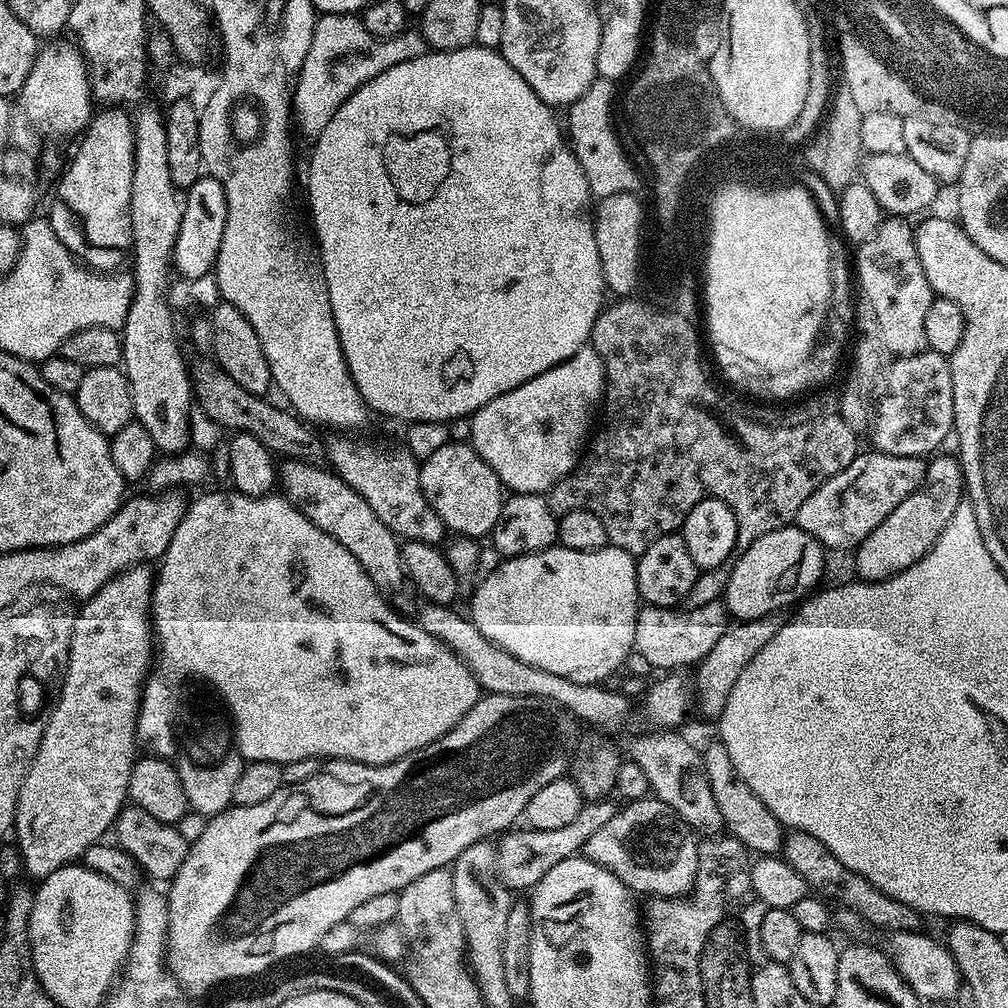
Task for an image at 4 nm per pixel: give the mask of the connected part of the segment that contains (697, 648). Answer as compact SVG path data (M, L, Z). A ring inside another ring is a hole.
M720 600L709 605L698 606L697 609L681 610L675 608L641 607L636 616L634 626L634 651L643 654L650 661L653 670L684 670L706 659L710 650L718 643L718 638L724 636L724 631L730 627L728 609ZM682 611L682 612L680 612Z

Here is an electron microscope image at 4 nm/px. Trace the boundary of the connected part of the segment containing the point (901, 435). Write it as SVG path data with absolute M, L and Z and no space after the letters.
M929 350L913 356L897 356L890 366L888 384L882 399L875 405L870 423L873 449L889 452L892 456L927 457L935 453L944 439L949 439L954 426L948 422L948 416L954 418L954 386L948 388L948 377L952 375L949 357Z

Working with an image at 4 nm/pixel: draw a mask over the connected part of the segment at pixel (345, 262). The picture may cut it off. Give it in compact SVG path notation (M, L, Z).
M473 46L471 48L456 48L453 52L437 52L430 50L422 58L414 58L410 62L402 62L398 66L390 66L390 70L382 70L378 78L370 78L366 86L354 90L342 106L338 106L338 114L330 118L326 130L322 130L320 136L315 137L312 148L312 161L308 164L308 204L312 207L312 224L316 227L315 243L318 245L318 259L324 270L326 286L330 294L330 306L334 310L334 326L338 326L338 338L342 342L342 354L346 358L346 366L354 378L354 386L358 386L358 394L367 402L373 413L381 412L392 420L443 420L445 422L458 418L459 416L471 417L472 413L478 411L486 402L498 398L498 394L506 394L526 382L530 378L538 378L546 370L558 366L569 360L576 351L589 343L594 322L600 317L601 308L605 307L606 285L602 274L602 262L598 258L598 242L594 238L594 197L589 190L586 176L578 158L569 147L569 141L562 131L562 124L556 121L556 116L551 107L534 94L534 90L506 62L506 58L499 51Z

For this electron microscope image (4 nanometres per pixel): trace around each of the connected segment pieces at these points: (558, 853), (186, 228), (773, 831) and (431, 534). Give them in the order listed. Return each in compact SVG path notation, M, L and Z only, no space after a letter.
M605 798L595 802L585 803L582 810L578 810L577 816L562 826L562 830L509 830L499 837L498 840L498 875L500 881L509 890L525 888L531 890L537 882L546 874L546 870L558 866L566 858L583 853L587 840L596 833L618 810L617 805L611 804L611 799Z
M201 175L192 188L187 189L182 204L184 213L178 230L176 245L172 251L172 263L175 271L183 279L202 278L215 269L216 255L222 242L224 223L226 222L226 202L222 186L213 176Z
M713 742L708 749L703 749L702 755L710 791L714 793L714 802L718 802L718 814L722 814L727 835L733 836L742 847L757 857L777 855L783 849L786 829L764 805L762 798L758 798L758 794L754 794L754 790L742 782L738 770L734 770L734 762L730 762L730 754L726 754L726 746Z
M348 434L333 436L336 437L332 441L329 439L326 444L326 460L331 471L340 476L342 482L346 482L346 486L350 486L350 490L354 490L359 496L366 498L366 506L370 506L370 510L374 510L374 514L378 514L378 518L382 518L382 522L394 535L404 540L417 540L437 546L443 545L444 536L446 537L444 523L442 518L438 518L438 514L434 514L430 502L426 502L426 498L422 494L420 464L409 454L407 448L403 446L379 448L378 445L367 444L364 440L351 440L348 437L351 435Z

